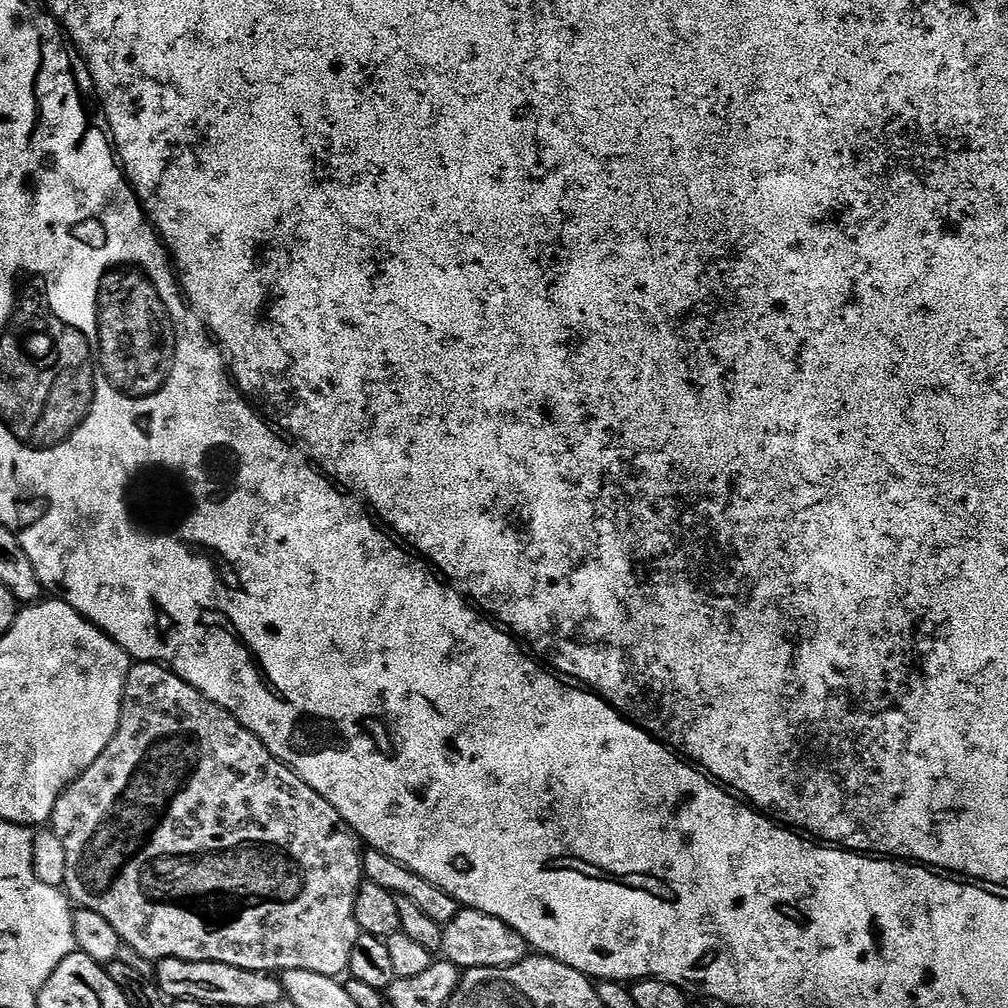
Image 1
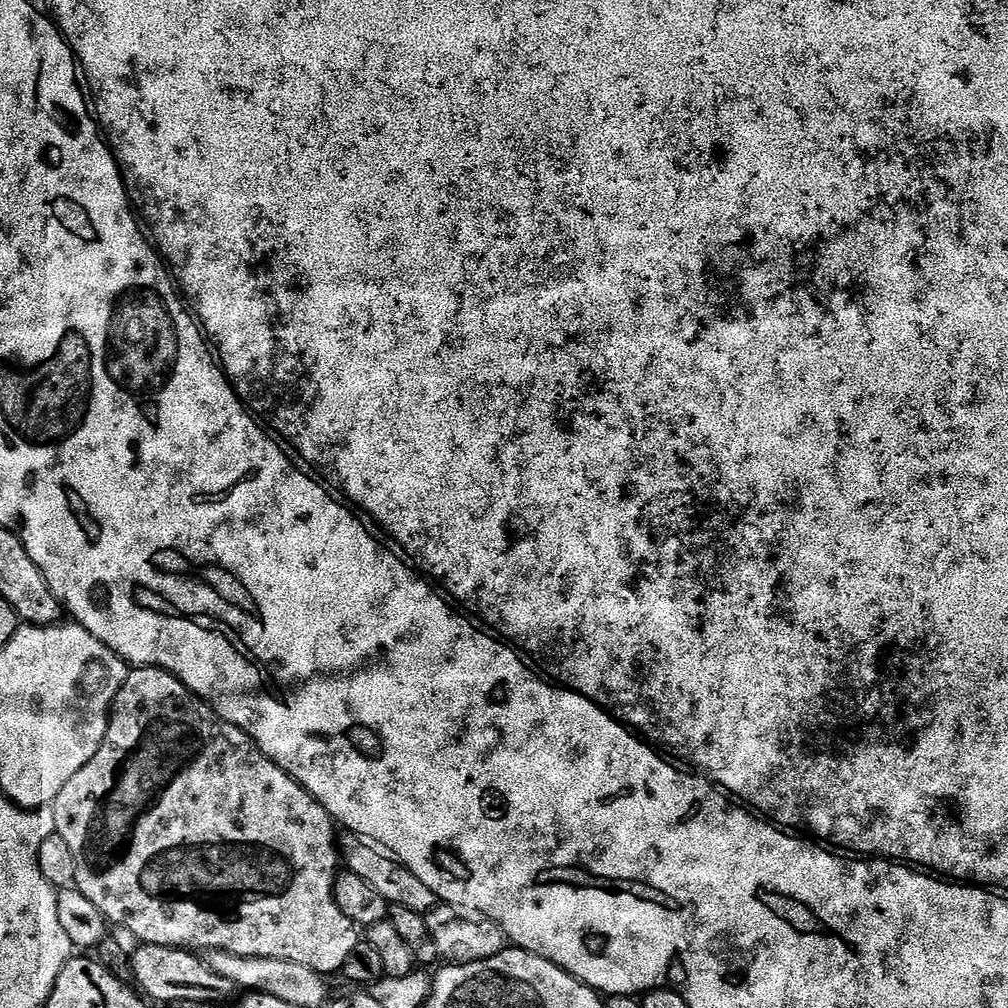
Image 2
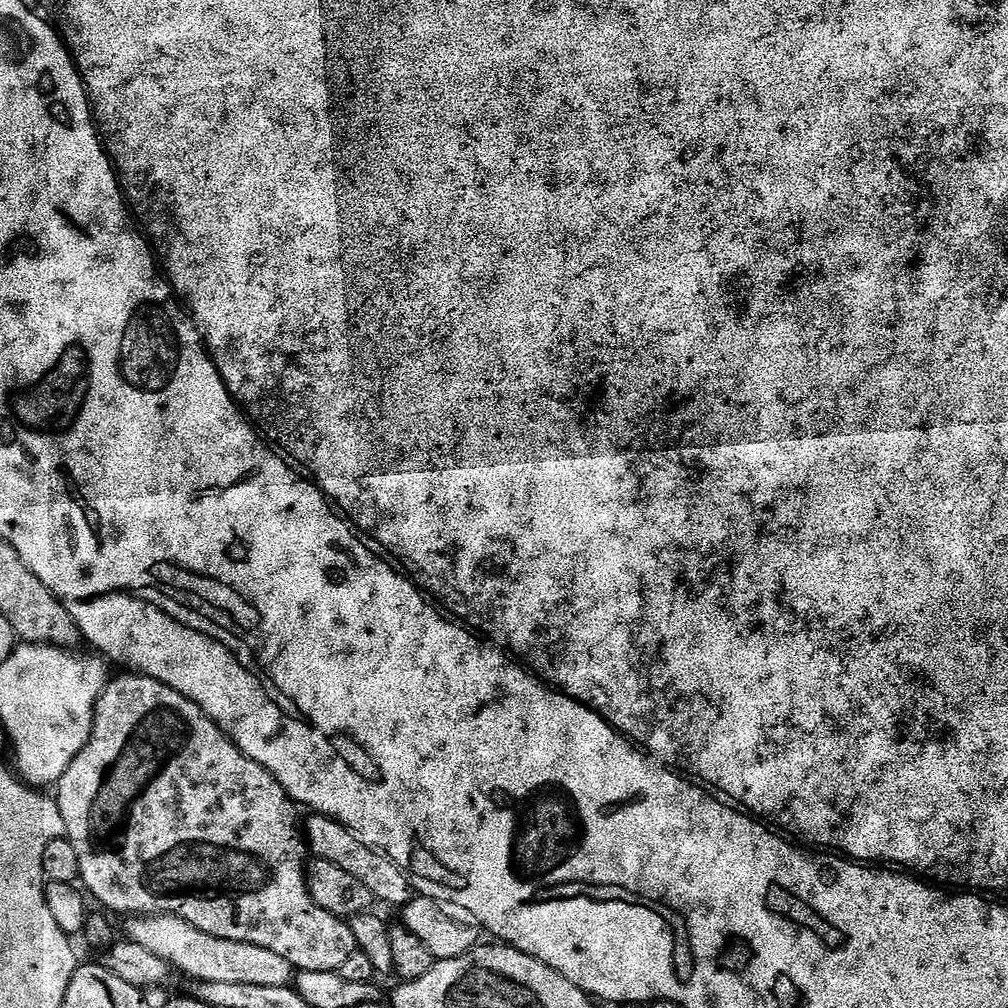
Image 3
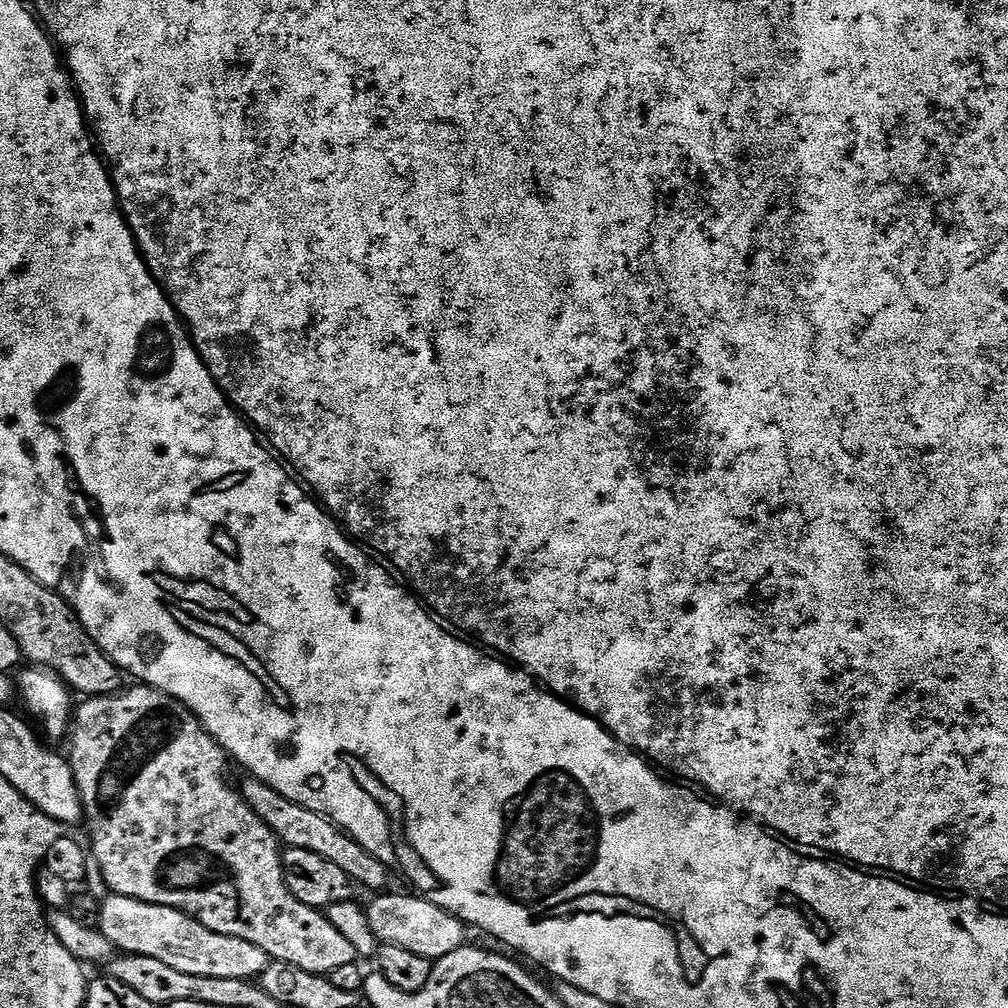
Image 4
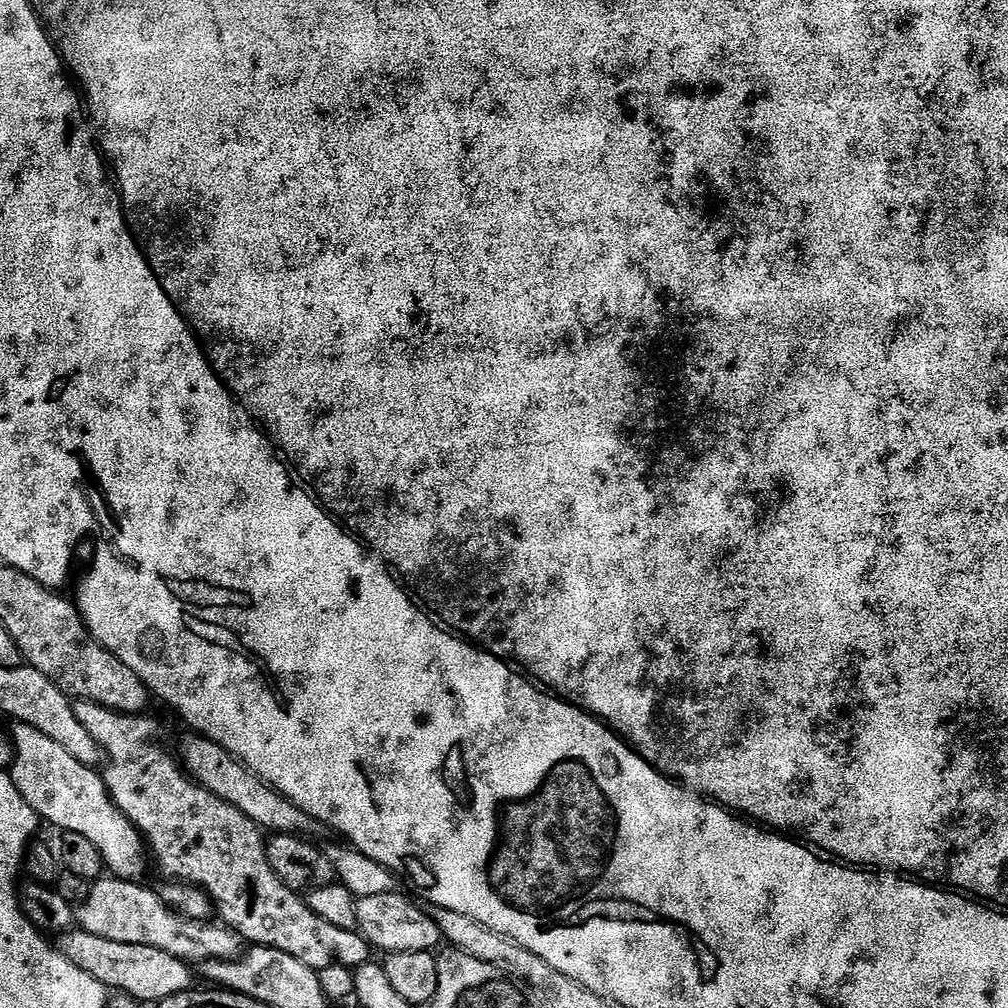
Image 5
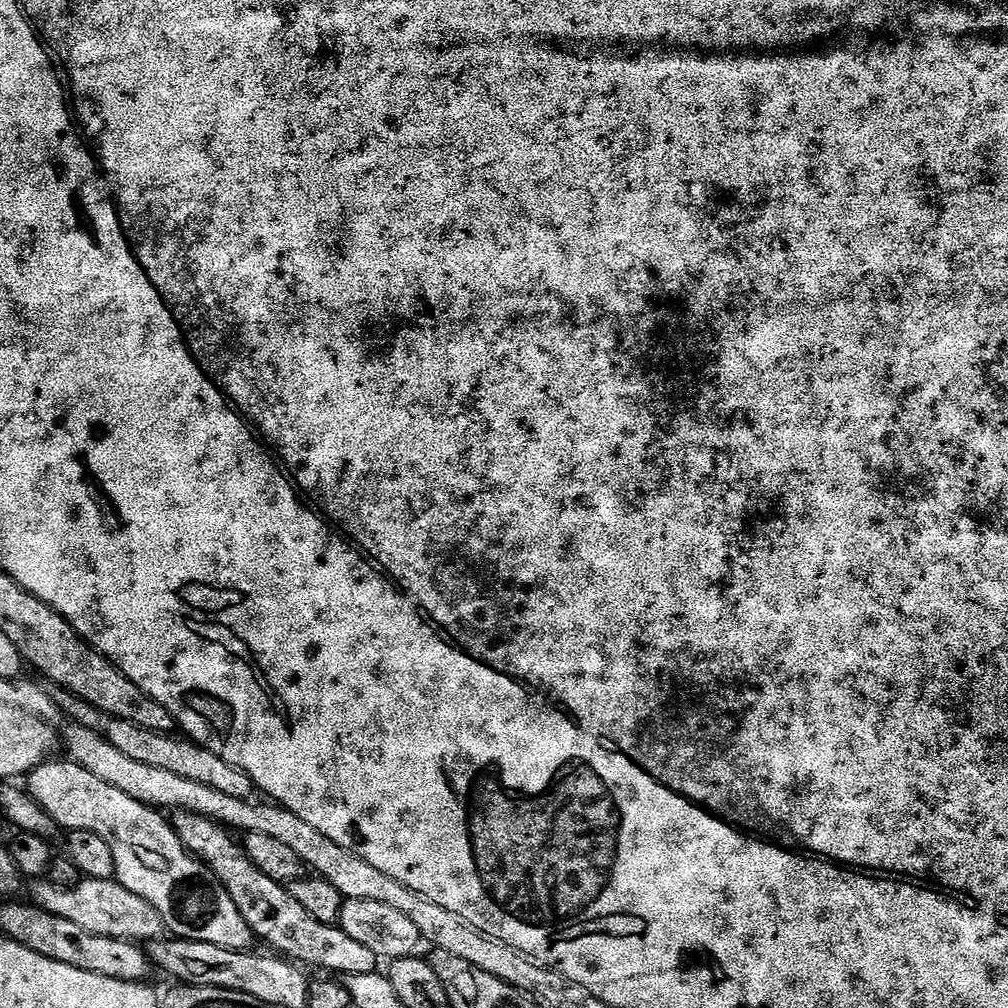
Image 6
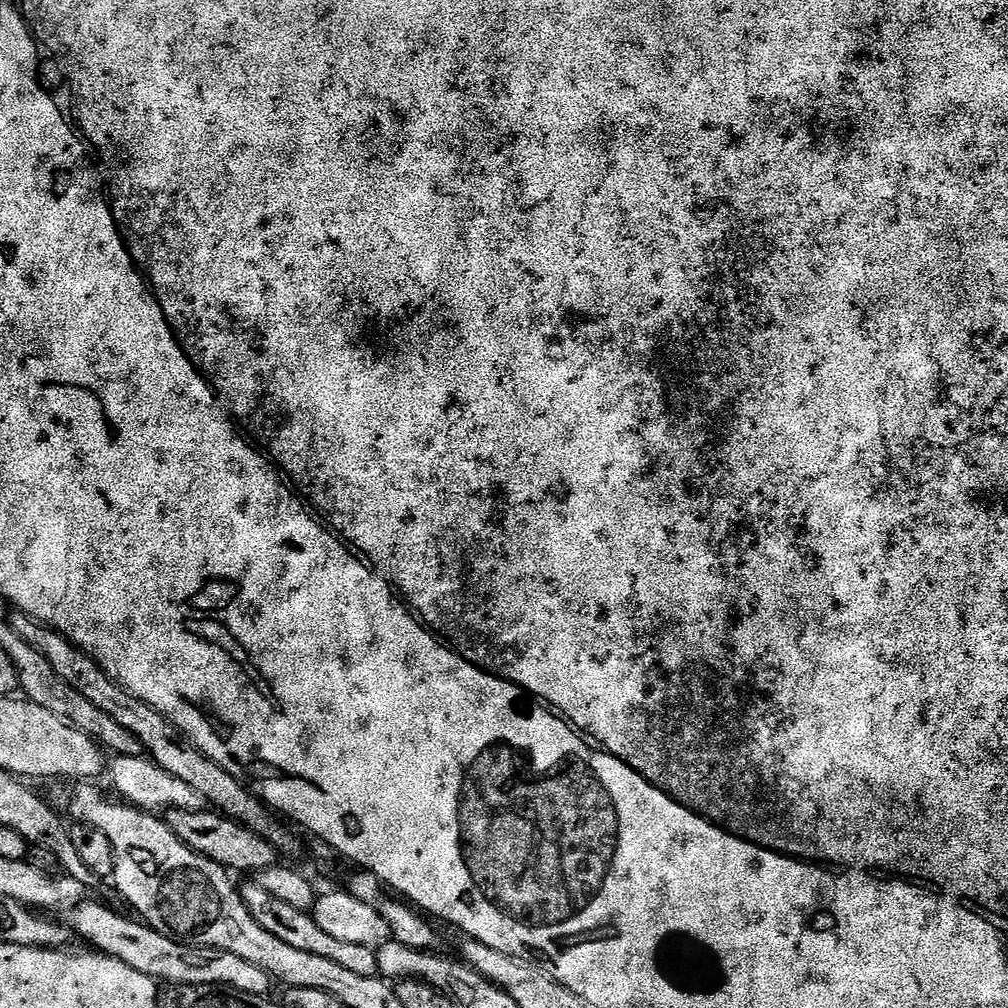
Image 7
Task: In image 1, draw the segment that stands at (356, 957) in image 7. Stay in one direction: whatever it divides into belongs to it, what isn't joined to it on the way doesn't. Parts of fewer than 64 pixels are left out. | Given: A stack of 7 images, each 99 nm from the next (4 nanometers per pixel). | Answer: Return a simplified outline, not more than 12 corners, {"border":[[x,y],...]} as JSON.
{"border":[[162,664],[61,792],[144,960],[340,978],[361,841]]}

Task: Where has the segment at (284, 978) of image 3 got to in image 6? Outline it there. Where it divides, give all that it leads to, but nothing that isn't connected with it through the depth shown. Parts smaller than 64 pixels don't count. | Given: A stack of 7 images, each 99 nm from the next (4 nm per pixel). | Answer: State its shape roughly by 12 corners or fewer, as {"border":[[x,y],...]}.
{"border":[[116,879],[59,888],[31,881],[31,903],[106,938],[151,942],[162,918]]}

